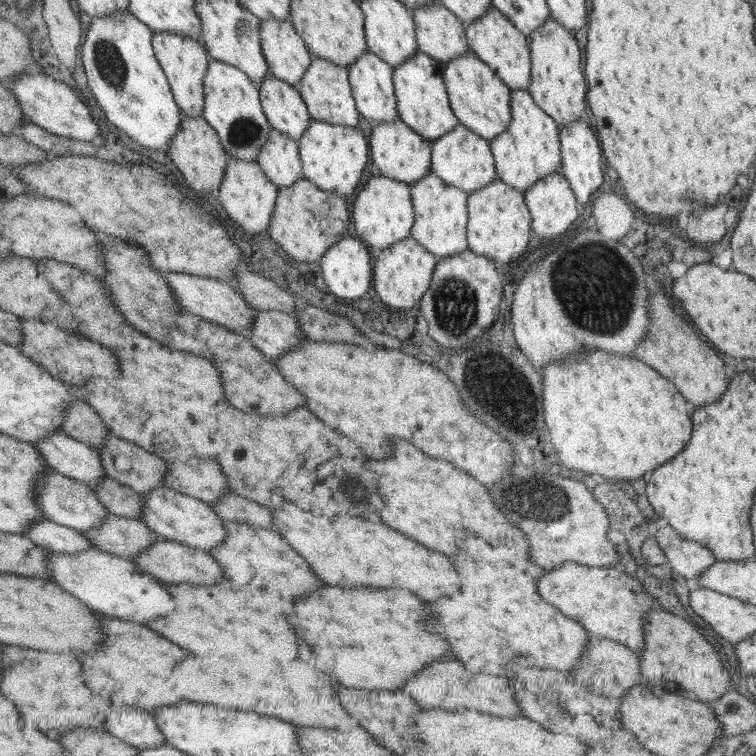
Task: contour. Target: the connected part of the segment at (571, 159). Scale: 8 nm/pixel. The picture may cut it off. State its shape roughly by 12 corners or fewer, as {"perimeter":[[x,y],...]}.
{"perimeter":[[582,120],[560,128],[560,172],[587,211],[602,180],[602,151]]}

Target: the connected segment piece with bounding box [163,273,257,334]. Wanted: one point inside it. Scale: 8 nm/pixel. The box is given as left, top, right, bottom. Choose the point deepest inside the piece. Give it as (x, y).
(220, 302)

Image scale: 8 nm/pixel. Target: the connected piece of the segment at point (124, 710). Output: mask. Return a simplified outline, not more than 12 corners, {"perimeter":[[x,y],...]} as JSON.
{"perimeter":[[109,704],[106,732],[138,750],[166,745],[152,713]]}

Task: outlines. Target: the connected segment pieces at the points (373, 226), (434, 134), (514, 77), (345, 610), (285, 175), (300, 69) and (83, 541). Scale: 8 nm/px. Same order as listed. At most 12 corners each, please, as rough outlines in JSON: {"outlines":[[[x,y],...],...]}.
{"outlines":[[[371,175],[354,200],[354,230],[372,250],[411,236],[412,189]],[[418,51],[393,71],[399,118],[430,142],[460,123],[444,67]],[[492,4],[466,27],[511,90],[532,84],[528,37]],[[330,586],[296,600],[318,668],[402,688],[454,659],[408,589]],[[278,129],[256,161],[278,188],[302,179],[300,146]],[[261,20],[269,72],[298,88],[313,55],[290,21]],[[44,517],[24,536],[43,549],[74,554],[94,547],[81,532]]]}

